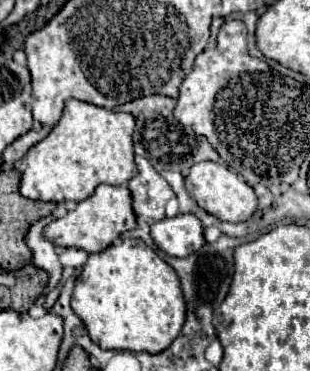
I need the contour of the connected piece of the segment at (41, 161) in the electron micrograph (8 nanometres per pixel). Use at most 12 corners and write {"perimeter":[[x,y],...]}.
{"perimeter":[[68,99],[26,153],[20,193],[54,203],[126,185],[134,117]]}

